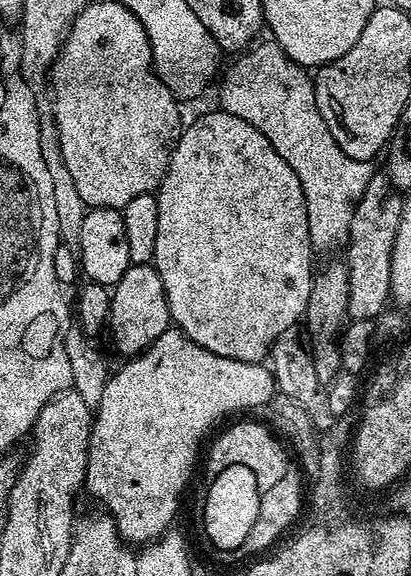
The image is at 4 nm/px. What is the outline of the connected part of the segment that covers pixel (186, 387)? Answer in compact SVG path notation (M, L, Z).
M179 329L161 330L158 341L147 344L125 367L109 374L101 400L94 408L92 436L88 442L88 464L83 490L89 491L113 522L117 533L128 545L147 545L169 530L180 507L180 498L188 487L188 478L196 467L200 442L209 438L208 430L219 419L235 411L263 408L277 390L276 380L263 362L247 363L230 357L218 357L210 349L202 349Z

